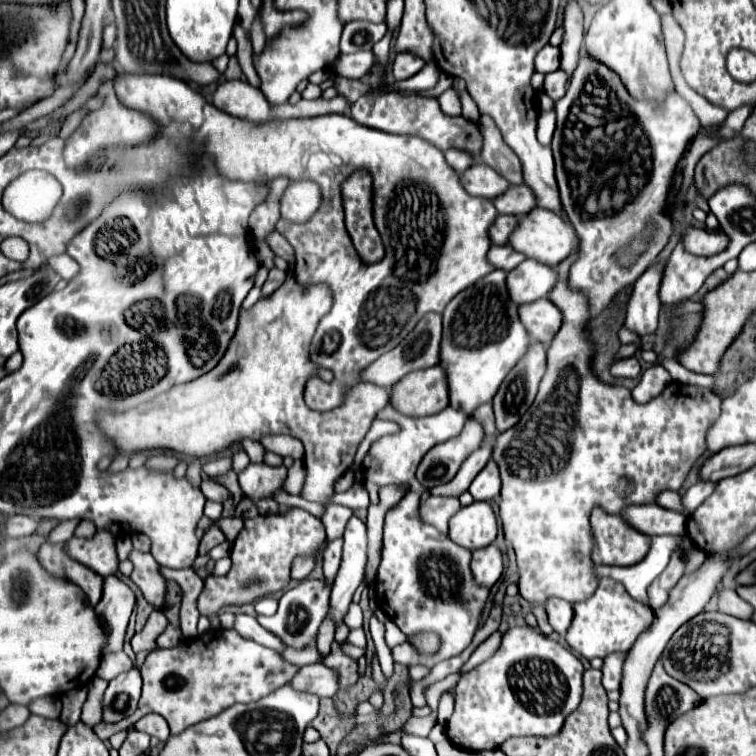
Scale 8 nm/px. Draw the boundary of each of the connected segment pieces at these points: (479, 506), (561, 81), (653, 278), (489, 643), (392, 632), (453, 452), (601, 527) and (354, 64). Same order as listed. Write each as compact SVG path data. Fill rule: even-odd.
M473 502L461 508L449 522L449 538L469 550L489 546L497 536L497 518L489 502Z
M561 70L551 72L545 76L545 92L557 102L559 98L565 96L567 82L569 82L569 78L567 78L567 74L561 74Z
M657 262L645 270L645 274L635 282L627 316L623 326L633 332L651 334L657 330L661 300L659 300L659 286L663 278L663 268L667 262Z
M493 632L483 644L479 644L477 648L475 648L475 652L471 654L471 658L461 666L461 674L463 672L469 672L469 670L473 670L475 666L479 666L483 660L487 660L497 648L499 648L499 644L501 644L501 632Z
M389 618L385 620L385 642L387 642L387 646L389 648L393 648L393 646L397 646L397 644L401 644L401 642L405 642L407 640L407 636L397 628L397 624L393 624Z
M469 418L459 436L433 446L421 460L417 468L417 480L425 488L447 484L455 478L461 462L481 446L483 428Z
M595 508L591 514L593 532L593 554L595 564L607 566L629 566L641 562L649 550L649 538L629 528L619 514L611 516Z
M369 50L369 52L355 52L355 54L347 54L347 56L339 56L335 62L333 62L333 72L337 72L337 76L343 76L343 78L361 78L365 76L375 64L375 54Z

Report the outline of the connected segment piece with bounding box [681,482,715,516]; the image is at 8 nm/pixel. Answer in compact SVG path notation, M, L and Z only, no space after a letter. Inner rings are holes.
M697 482L693 484L683 496L681 496L681 506L683 506L683 514L689 516L711 492L713 492L715 482Z

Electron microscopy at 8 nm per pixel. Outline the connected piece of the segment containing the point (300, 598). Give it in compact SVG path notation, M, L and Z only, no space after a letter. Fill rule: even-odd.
M303 580L299 586L287 590L281 598L279 598L279 610L277 614L273 614L271 618L265 616L257 616L257 622L273 632L277 638L281 638L281 642L289 648L307 648L315 642L319 626L327 614L329 608L329 586L323 580Z

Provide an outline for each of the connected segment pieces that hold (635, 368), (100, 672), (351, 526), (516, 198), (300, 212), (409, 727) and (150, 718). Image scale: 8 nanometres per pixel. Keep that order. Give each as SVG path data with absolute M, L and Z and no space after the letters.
M635 356L619 360L611 366L611 376L615 376L615 378L637 378L639 372L641 372L641 368L639 368L639 360Z
M125 652L109 654L101 660L101 664L97 668L97 676L101 676L103 680L113 680L113 678L117 678L117 674L123 674L131 668L133 668L133 662Z
M351 516L343 538L345 538L343 560L331 590L331 608L333 608L333 616L337 624L343 620L343 614L347 612L347 606L351 604L353 592L357 590L357 586L363 582L363 576L365 576L367 526L357 516Z
M519 184L519 186L511 186L505 194L501 194L497 200L493 200L493 204L499 210L499 214L525 216L525 214L529 214L529 210L537 208L537 198L535 198L533 190L529 190L529 186Z
M313 180L291 182L279 200L281 218L291 224L307 222L321 208L321 186Z
M431 712L429 716L412 716L403 726L403 732L415 734L415 736L427 736L429 730L437 724L437 712Z
M147 714L143 716L137 724L135 724L135 730L141 730L149 736L155 736L159 740L167 740L169 738L169 726L165 722L165 718L161 718L159 714Z

